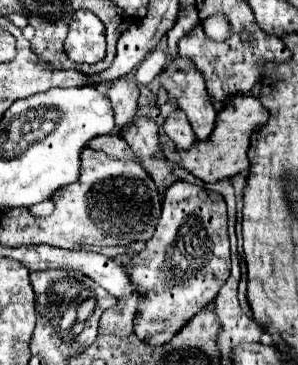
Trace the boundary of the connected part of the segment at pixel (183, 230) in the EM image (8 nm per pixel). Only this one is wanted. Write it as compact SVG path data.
M173 182L163 198L163 212L157 222L153 238L147 242L147 248L139 252L129 264L129 278L143 292L145 300L139 304L139 312L135 316L135 334L149 344L167 344L179 328L193 318L203 306L215 300L219 288L225 284L229 276L231 260L229 260L229 238L227 238L227 208L225 200L215 192L201 188L189 182Z

